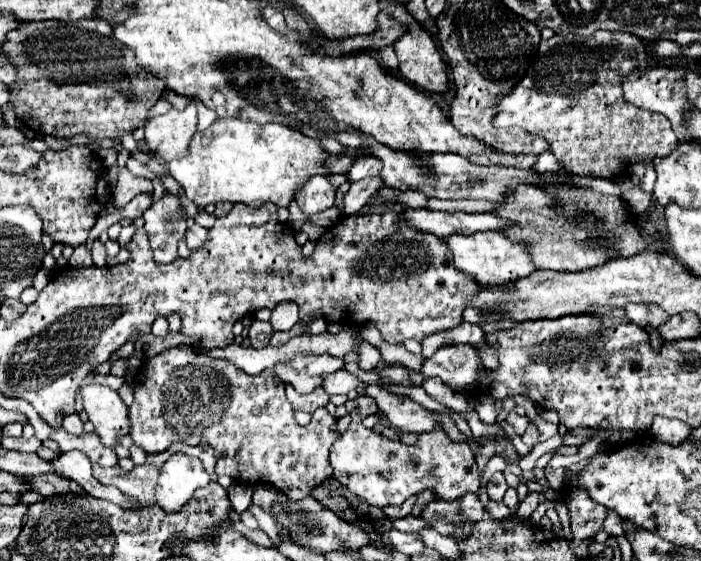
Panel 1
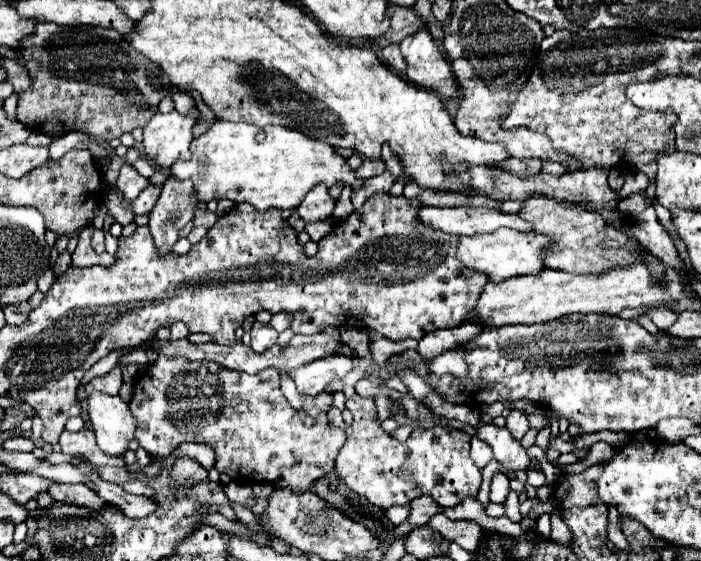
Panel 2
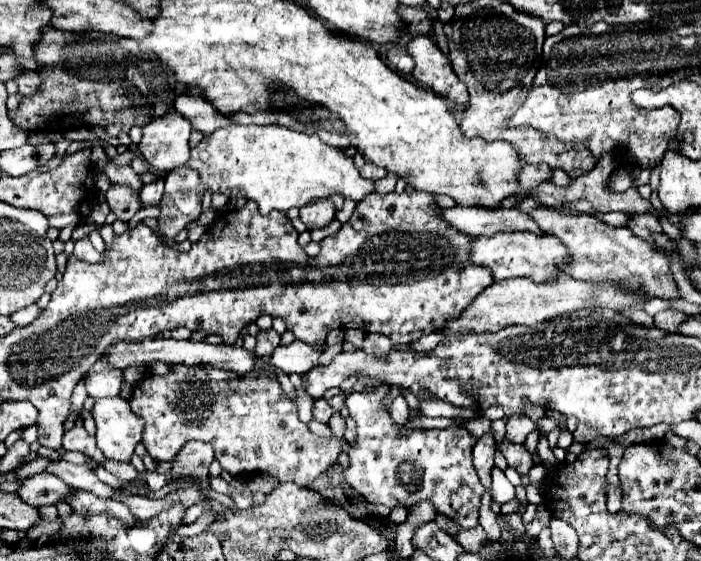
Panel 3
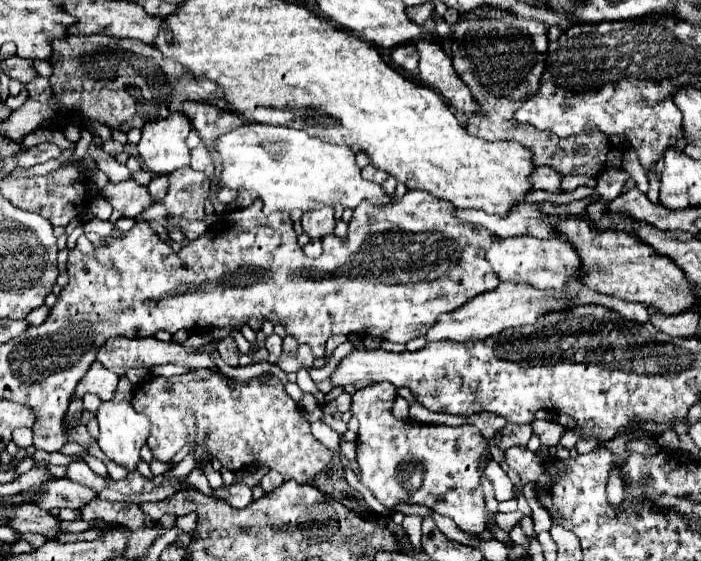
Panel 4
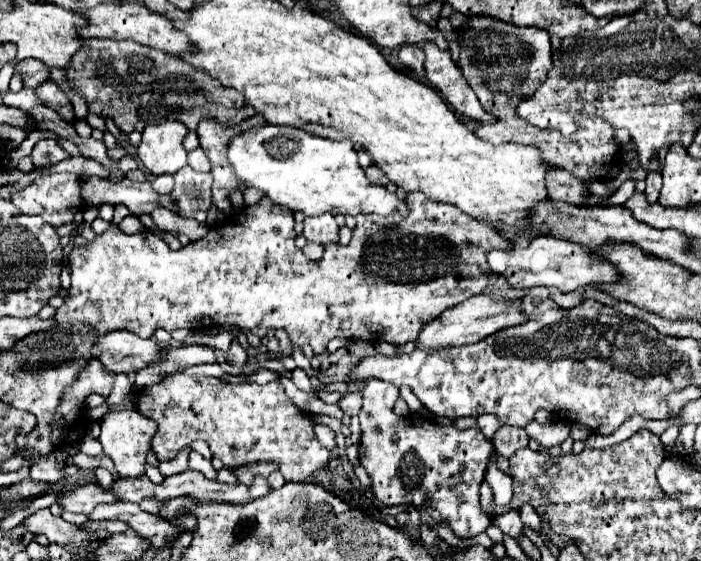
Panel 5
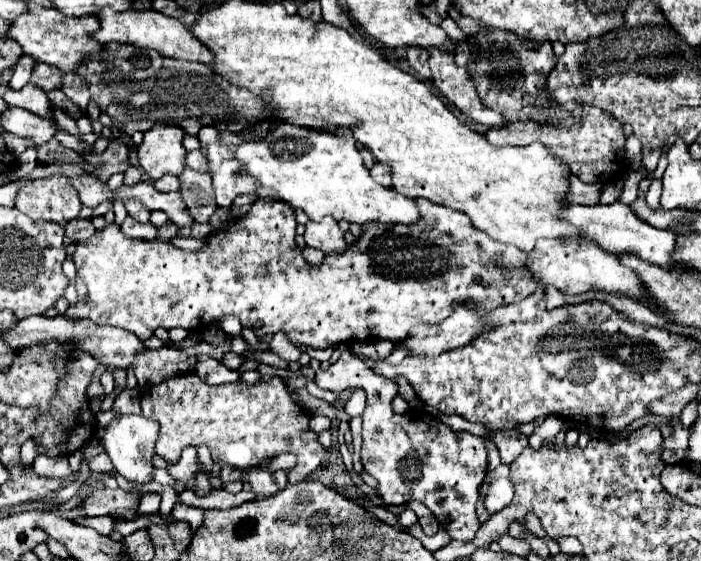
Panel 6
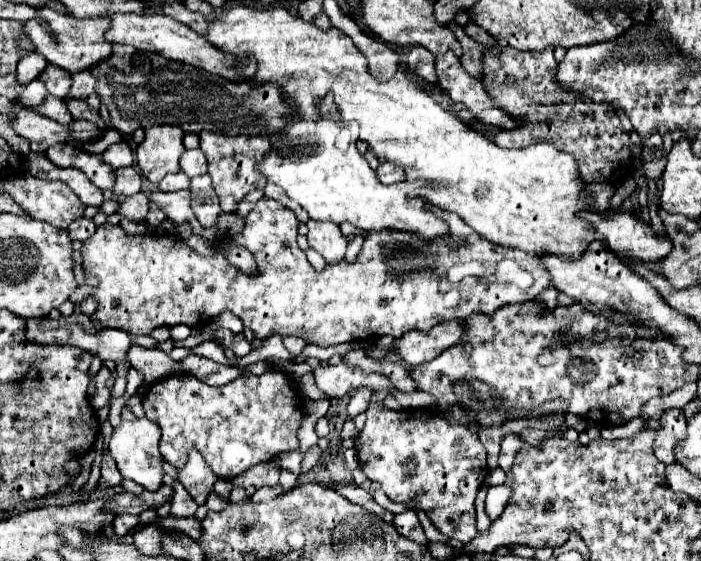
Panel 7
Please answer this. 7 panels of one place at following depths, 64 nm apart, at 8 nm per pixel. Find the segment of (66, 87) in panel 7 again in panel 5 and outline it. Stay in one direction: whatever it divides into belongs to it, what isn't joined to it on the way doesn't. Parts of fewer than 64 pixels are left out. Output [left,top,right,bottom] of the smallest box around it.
[16,58,50,88]

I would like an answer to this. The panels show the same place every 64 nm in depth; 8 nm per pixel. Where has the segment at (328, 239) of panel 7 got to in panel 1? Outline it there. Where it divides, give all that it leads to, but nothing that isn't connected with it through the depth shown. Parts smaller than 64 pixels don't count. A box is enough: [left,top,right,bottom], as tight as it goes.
[296,176,336,216]

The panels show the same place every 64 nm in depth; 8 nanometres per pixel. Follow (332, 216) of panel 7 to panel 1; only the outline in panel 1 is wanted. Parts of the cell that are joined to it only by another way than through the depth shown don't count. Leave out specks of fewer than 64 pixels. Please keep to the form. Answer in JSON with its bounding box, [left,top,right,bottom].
[168,118,332,208]

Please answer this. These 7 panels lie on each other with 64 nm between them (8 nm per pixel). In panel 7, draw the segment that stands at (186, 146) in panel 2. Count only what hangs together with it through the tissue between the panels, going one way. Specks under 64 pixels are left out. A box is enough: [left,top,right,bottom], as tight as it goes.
[136,124,184,184]

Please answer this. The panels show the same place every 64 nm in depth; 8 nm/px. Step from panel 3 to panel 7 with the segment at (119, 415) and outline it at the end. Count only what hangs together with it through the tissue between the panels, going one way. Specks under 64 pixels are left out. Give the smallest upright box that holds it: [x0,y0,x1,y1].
[108,418,164,492]

